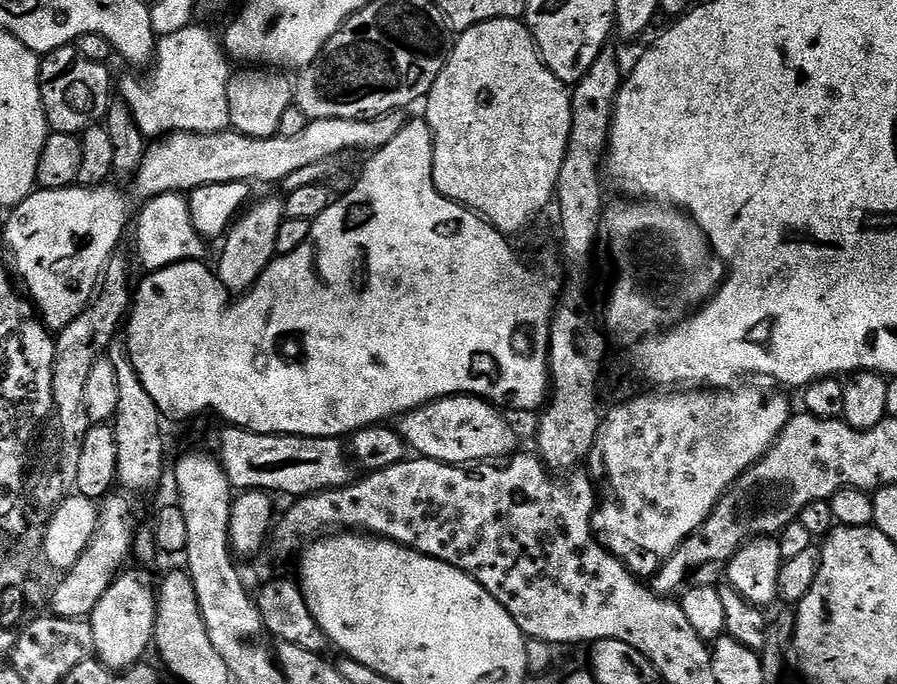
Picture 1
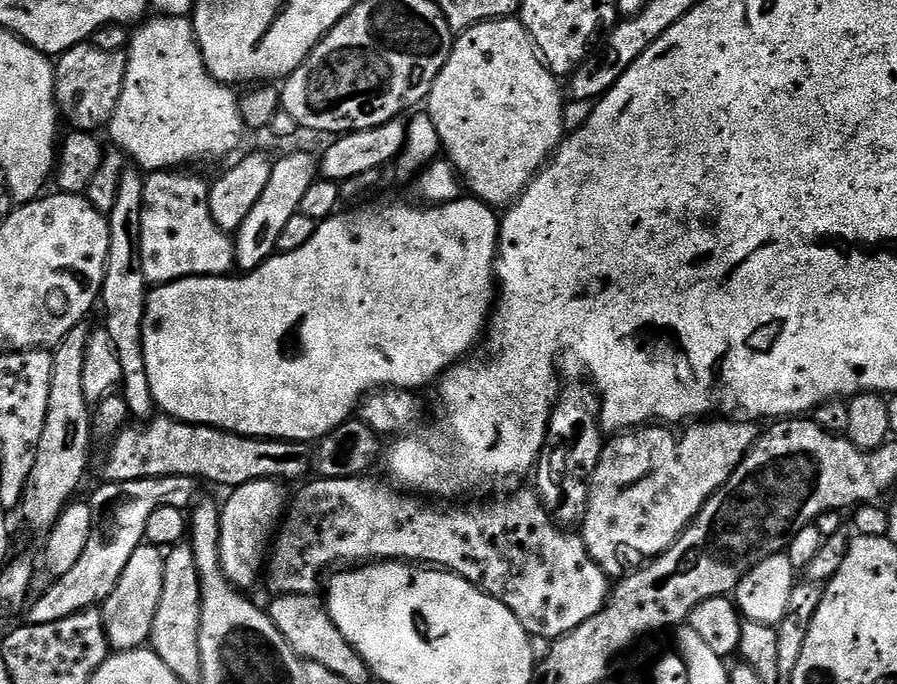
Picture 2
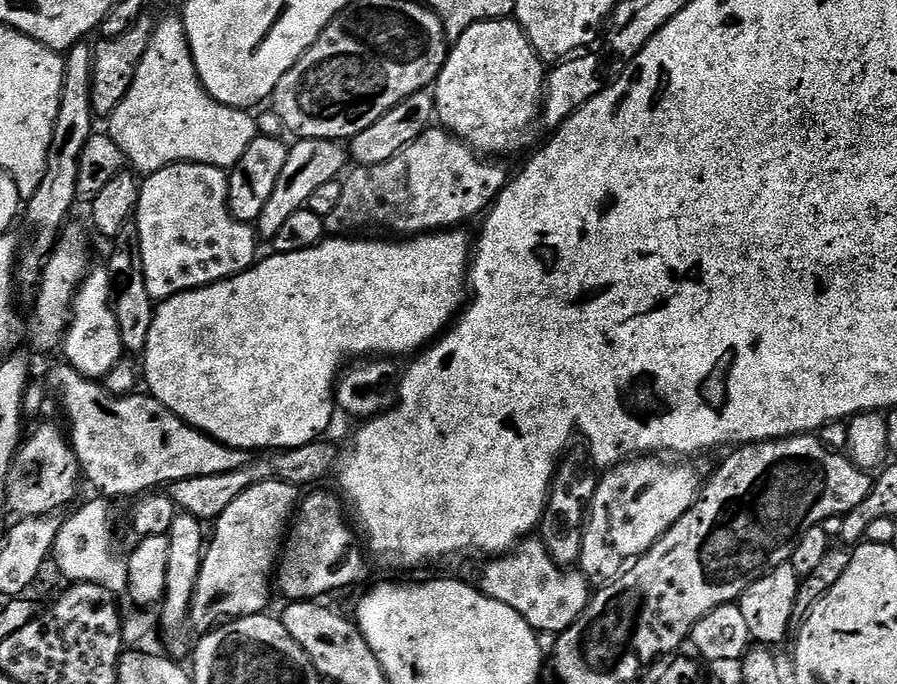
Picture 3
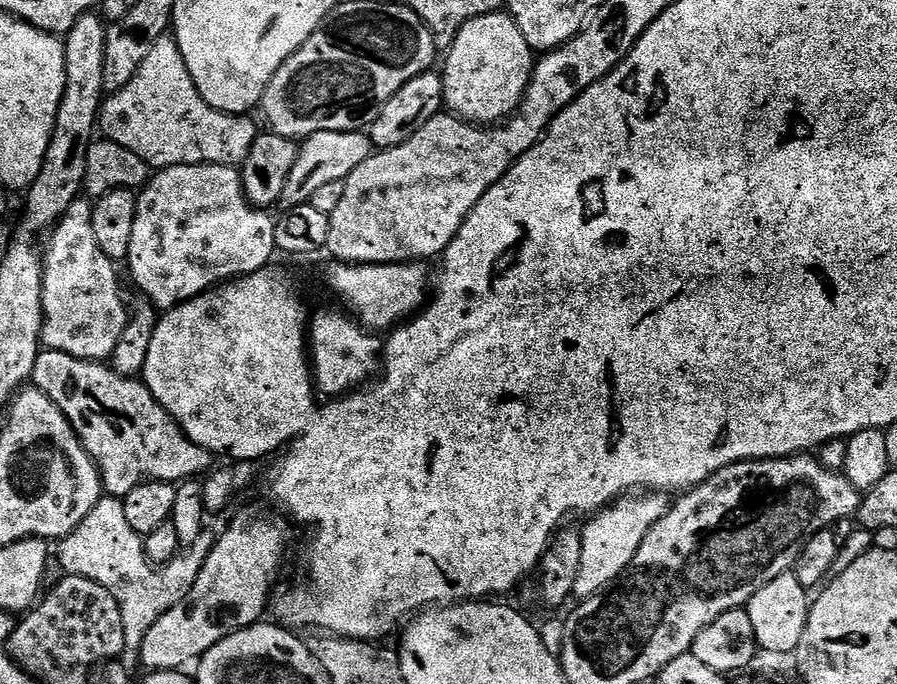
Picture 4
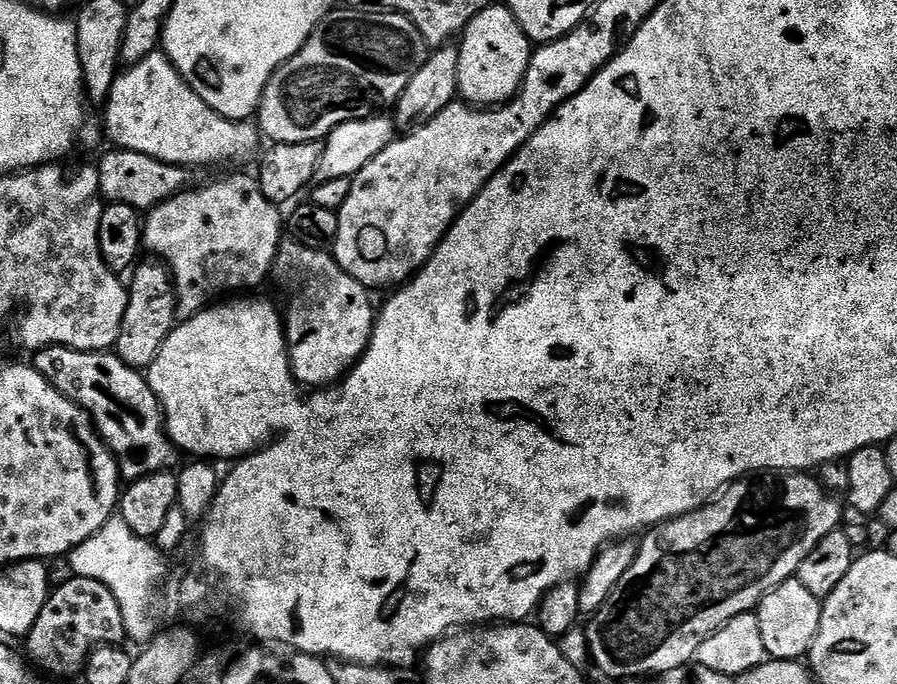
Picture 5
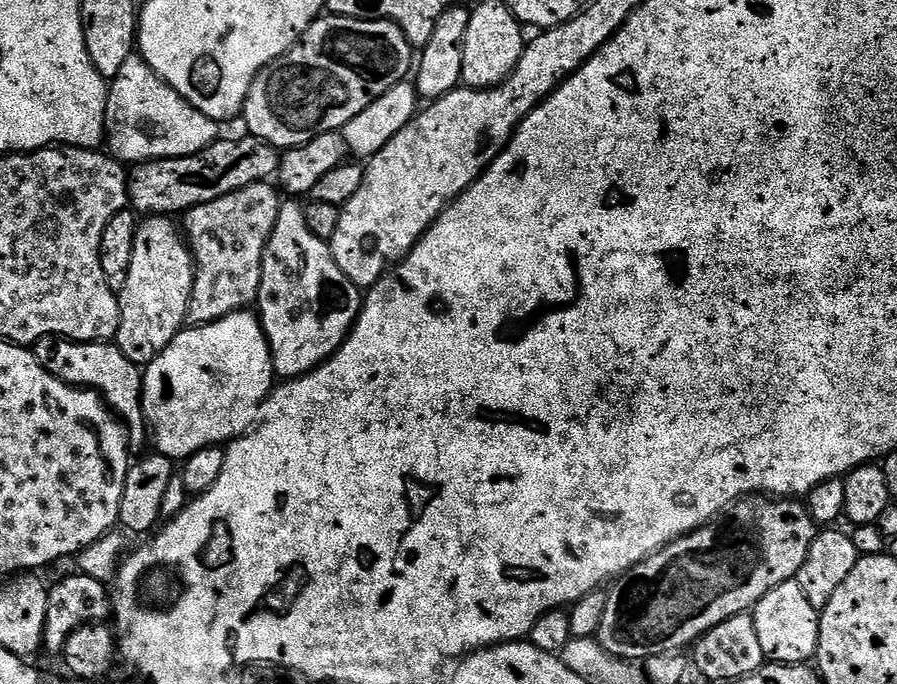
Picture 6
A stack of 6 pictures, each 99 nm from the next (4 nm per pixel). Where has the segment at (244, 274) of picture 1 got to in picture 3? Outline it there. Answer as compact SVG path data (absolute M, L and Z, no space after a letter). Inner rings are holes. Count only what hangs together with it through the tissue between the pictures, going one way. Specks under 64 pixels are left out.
M297 139L288 150L286 166L282 166L282 174L278 174L278 186L274 186L274 194L270 194L270 202L262 210L260 219L254 227L261 237L271 238L278 234L278 229L299 208L307 205L310 194L318 190L318 186L326 186L326 182L337 179L345 171L346 148L343 143L334 140L301 140Z

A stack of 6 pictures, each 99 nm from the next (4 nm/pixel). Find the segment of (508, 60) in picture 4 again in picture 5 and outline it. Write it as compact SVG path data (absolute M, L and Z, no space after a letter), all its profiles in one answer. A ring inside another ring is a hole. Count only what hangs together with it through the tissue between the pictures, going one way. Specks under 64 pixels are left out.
M493 2L465 26L459 37L456 67L459 99L473 106L507 104L520 91L533 51L533 41L522 30L518 18L503 3Z

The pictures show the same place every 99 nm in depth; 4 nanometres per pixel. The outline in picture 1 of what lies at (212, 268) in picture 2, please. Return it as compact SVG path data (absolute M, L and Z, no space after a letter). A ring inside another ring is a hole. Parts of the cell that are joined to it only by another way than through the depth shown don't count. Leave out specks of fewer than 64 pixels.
M171 192L156 196L143 205L140 217L135 217L136 256L144 267L145 273L157 272L166 266L174 266L187 260L204 260L204 237L194 230L194 221L190 218L190 206L187 195Z

